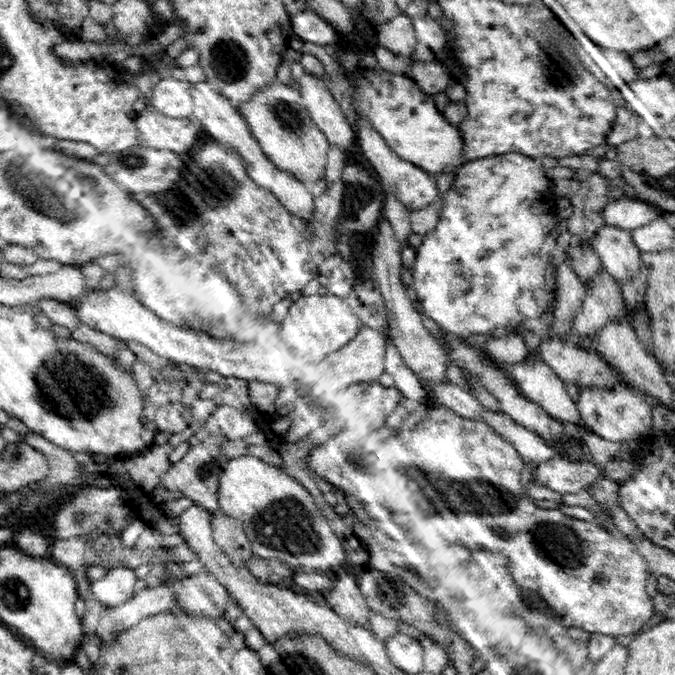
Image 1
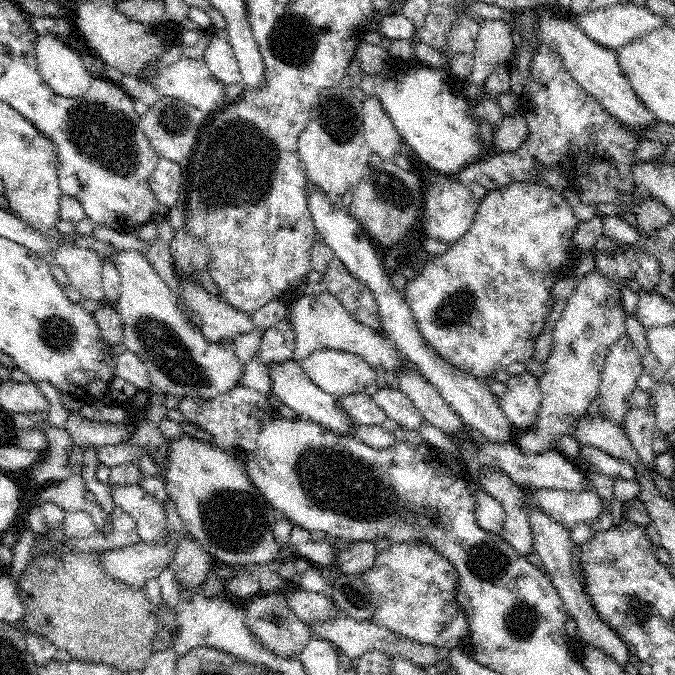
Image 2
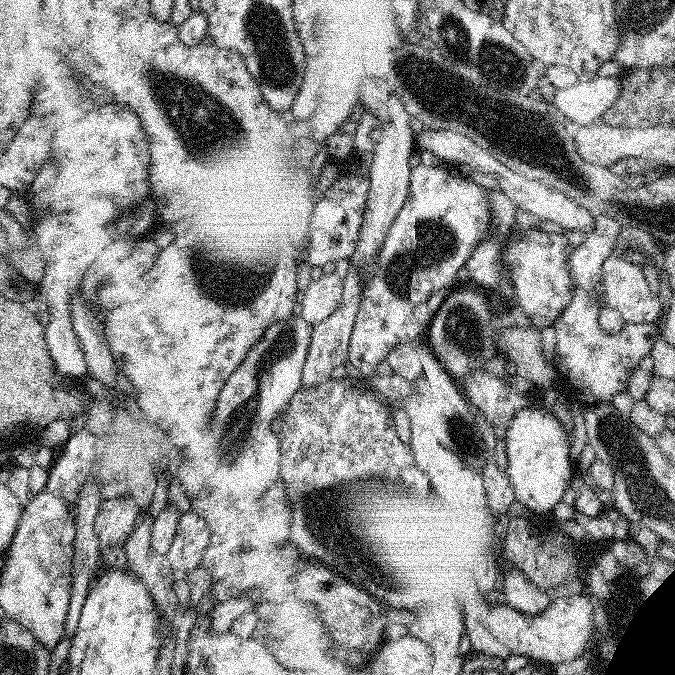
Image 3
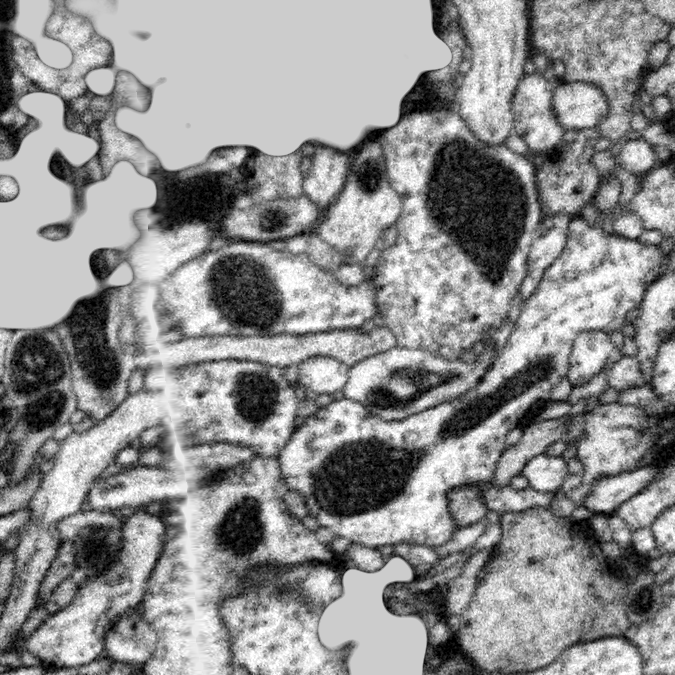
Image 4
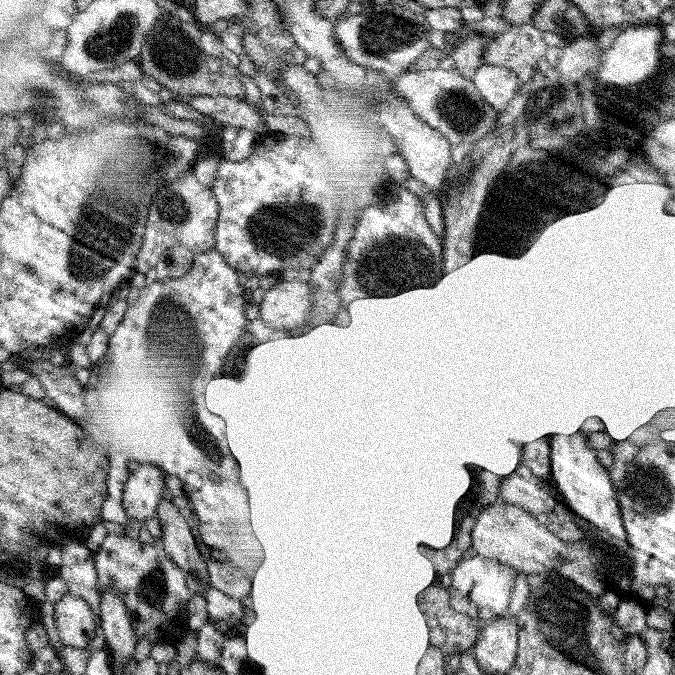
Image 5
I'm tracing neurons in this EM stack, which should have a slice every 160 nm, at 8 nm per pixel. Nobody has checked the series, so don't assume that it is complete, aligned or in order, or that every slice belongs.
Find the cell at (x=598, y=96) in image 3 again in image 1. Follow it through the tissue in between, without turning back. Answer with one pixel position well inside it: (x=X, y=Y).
(x=627, y=214)

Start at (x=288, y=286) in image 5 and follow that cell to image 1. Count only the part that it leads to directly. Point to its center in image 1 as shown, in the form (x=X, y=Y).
(x=362, y=360)

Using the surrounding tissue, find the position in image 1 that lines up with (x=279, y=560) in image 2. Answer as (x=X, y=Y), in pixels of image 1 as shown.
(x=330, y=549)

